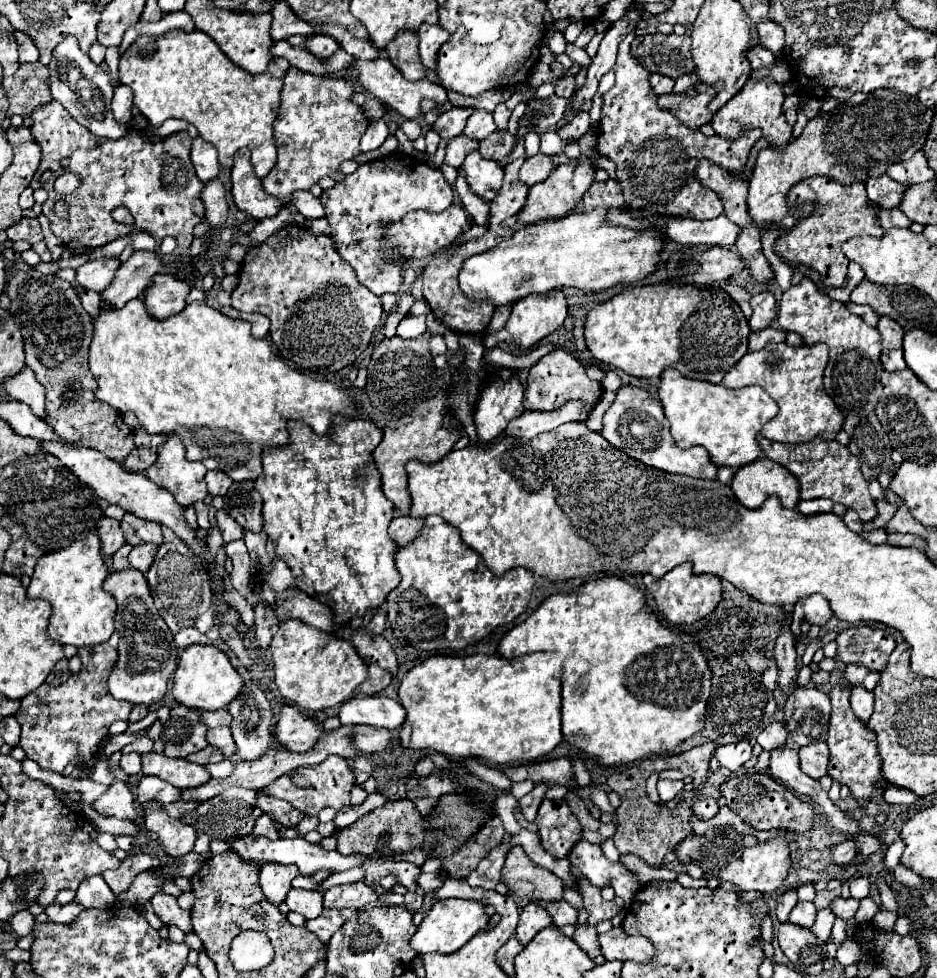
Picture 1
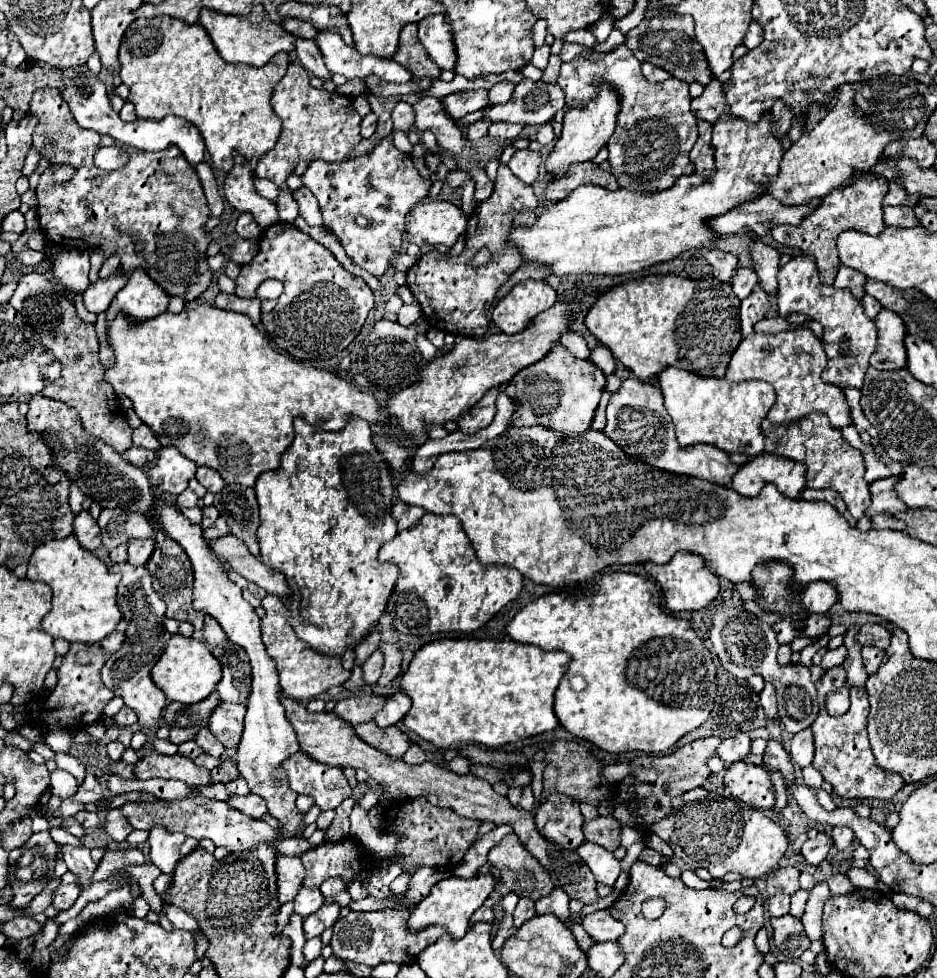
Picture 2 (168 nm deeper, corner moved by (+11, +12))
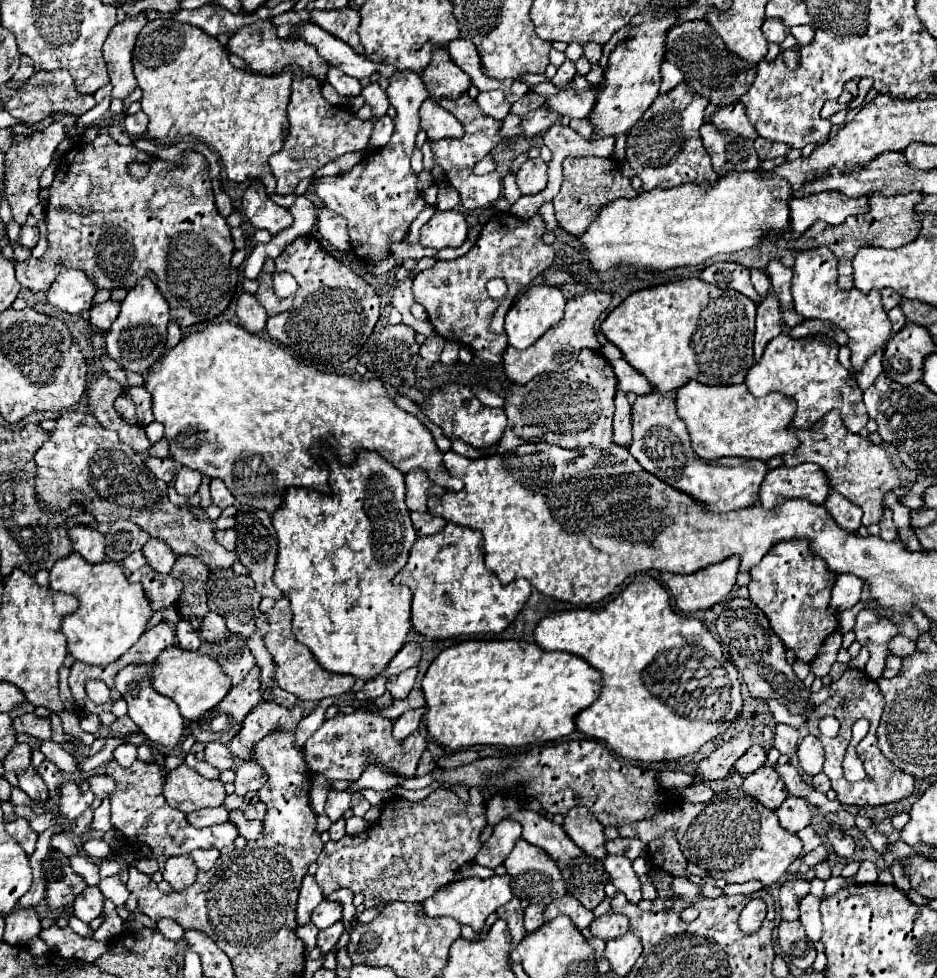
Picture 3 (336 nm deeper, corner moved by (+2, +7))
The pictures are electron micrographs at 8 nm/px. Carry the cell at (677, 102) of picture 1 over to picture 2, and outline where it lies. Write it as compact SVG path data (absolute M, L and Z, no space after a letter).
M713 80L699 98L693 98L691 110L699 120L705 120L705 122L711 122L711 124L715 124L719 118L729 116L731 110L729 110L721 82Z

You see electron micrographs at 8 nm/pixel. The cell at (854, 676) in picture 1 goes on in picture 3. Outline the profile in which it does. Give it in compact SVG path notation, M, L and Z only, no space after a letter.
M890 655L888 659L886 659L886 667L884 667L884 671L882 671L882 677L894 677L894 675L898 675L898 671L900 671L900 657L894 657L894 655Z

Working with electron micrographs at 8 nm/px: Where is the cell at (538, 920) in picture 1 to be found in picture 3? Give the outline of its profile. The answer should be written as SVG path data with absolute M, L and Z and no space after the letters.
M528 905L524 909L524 927L526 927L528 933L530 931L536 931L544 923L542 913L544 913L544 907L542 905Z

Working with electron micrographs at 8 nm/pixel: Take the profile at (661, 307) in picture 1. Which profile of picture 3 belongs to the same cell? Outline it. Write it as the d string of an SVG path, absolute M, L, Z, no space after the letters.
M680 279L674 283L634 291L610 311L610 315L600 325L600 331L622 351L624 359L654 385L658 393L670 393L690 379L706 385L744 383L744 377L754 363L754 315L756 305L734 289L720 289L700 279Z

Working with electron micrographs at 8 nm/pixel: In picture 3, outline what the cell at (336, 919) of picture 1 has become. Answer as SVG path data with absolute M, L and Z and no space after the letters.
M342 921L330 925L328 929L322 929L322 931L318 933L318 947L320 947L324 953L330 953L332 947L336 945L338 937L342 935L342 931L344 931L344 923L342 923Z

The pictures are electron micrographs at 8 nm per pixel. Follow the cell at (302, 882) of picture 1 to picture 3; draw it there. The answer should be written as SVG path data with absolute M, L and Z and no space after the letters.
M470 787L468 801L460 801L448 789L436 789L416 803L392 797L382 809L378 823L370 825L368 831L324 845L318 857L316 881L324 897L342 887L364 893L366 907L390 901L422 903L450 883L464 863L474 861L482 847L478 839L484 827L486 807L478 787Z

